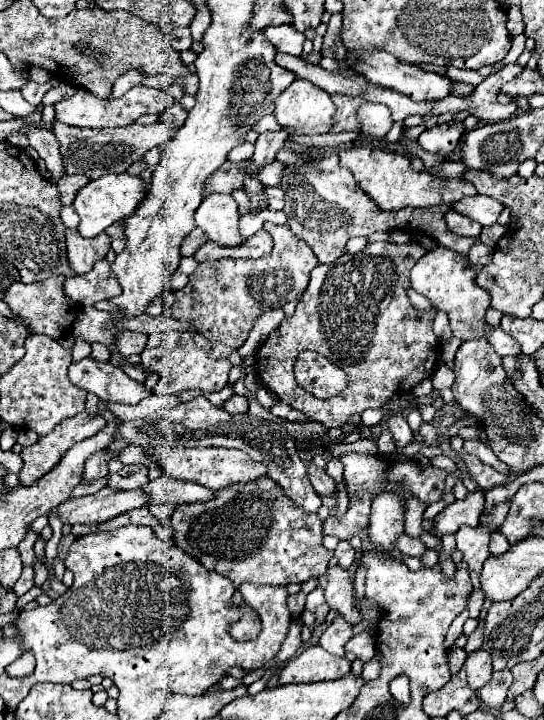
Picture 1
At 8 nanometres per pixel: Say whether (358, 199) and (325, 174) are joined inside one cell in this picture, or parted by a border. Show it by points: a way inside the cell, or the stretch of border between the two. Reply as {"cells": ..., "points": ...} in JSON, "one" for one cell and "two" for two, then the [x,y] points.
{"cells":"one","points":[[335,197]]}

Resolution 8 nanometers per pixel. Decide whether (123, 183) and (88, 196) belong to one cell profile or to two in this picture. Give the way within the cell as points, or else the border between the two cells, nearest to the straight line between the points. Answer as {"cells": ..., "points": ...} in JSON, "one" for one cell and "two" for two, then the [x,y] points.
{"cells":"one","points":[[105,189]]}

